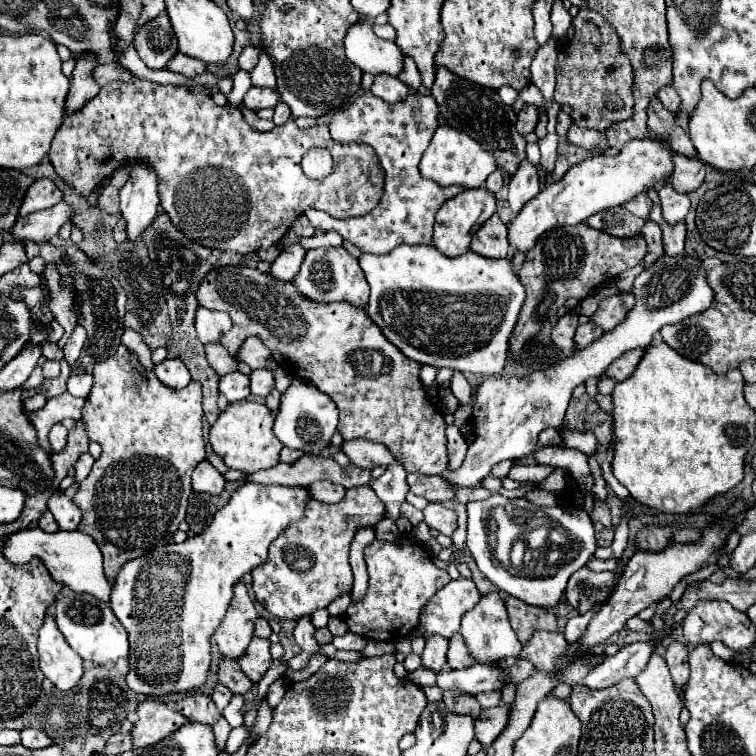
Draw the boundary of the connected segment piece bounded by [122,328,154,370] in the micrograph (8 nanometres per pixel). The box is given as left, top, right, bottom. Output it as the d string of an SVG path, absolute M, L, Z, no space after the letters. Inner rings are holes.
M126 328L126 330L124 330L124 336L122 336L122 344L128 346L130 350L134 350L134 352L138 354L140 362L142 362L148 370L154 368L154 362L152 362L152 358L150 358L150 352L152 352L152 350L142 342L142 336L140 336L136 330Z

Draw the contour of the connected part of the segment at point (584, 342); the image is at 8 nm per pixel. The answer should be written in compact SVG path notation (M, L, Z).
M586 322L586 324L578 326L574 340L576 340L576 346L578 348L586 348L594 340L598 340L602 334L604 334L604 330L598 330L598 326L594 326L594 322Z

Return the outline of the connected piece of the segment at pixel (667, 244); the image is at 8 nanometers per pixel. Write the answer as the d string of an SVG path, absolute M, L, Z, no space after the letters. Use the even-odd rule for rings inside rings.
M652 190L650 198L656 204L656 218L652 218L654 222L658 222L658 226L662 228L662 240L664 240L664 252L668 256L680 256L684 254L684 238L686 238L686 226L684 222L678 224L668 224L660 212L660 202L658 202L658 192Z

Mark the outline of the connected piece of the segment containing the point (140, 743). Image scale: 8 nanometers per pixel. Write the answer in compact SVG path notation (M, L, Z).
M158 700L140 702L138 718L140 720L132 730L134 748L144 748L154 742L160 742L162 738L174 734L174 730L178 730L178 726L184 726L184 722L188 720L186 716Z

